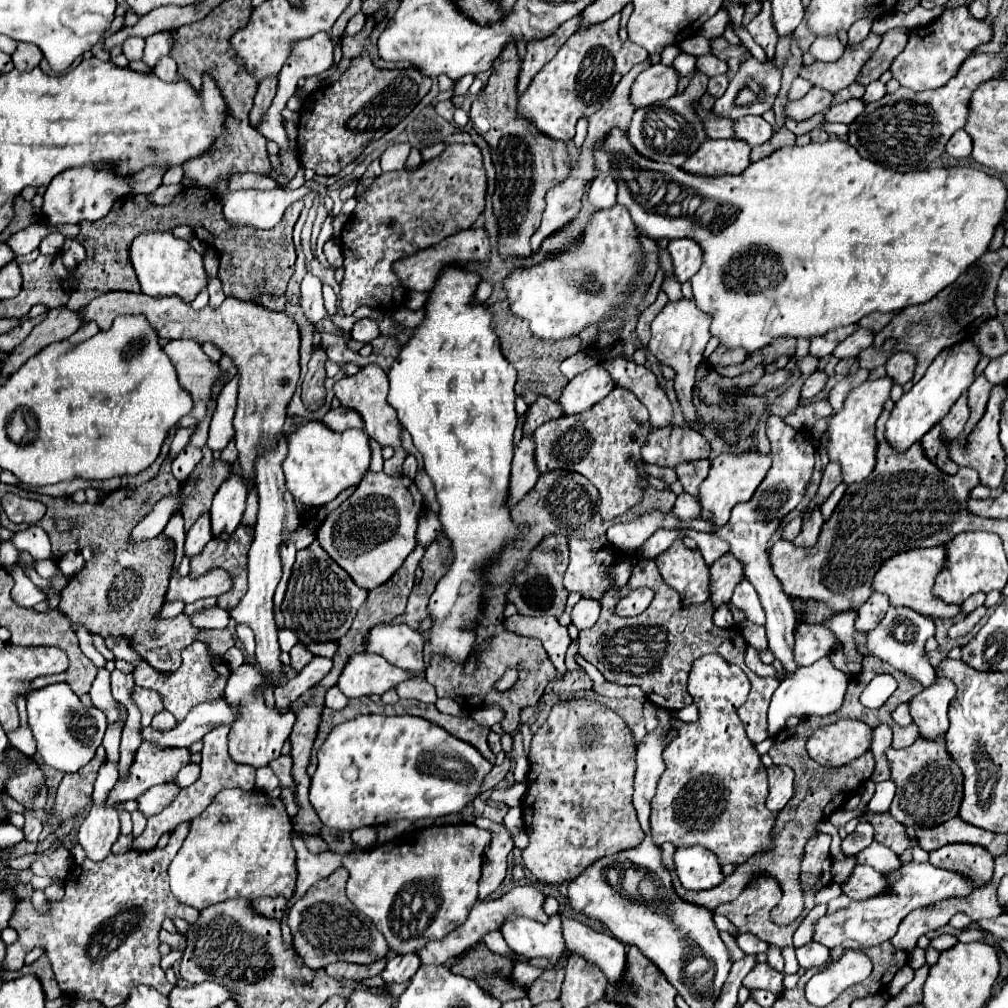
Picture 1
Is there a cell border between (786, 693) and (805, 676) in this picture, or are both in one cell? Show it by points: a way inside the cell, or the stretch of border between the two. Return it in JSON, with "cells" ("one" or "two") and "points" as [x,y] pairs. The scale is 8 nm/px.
{"cells":"one","points":[[797,687]]}

